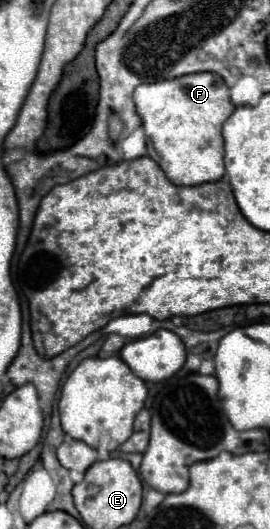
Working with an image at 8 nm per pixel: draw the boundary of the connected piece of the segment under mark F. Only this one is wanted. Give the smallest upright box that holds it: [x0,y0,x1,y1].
[134,72,236,186]

